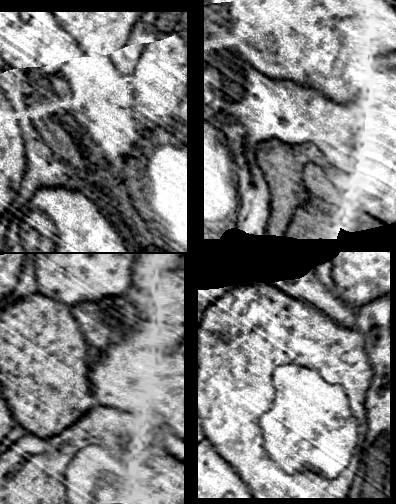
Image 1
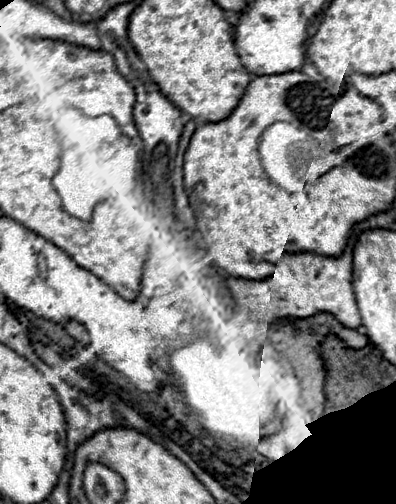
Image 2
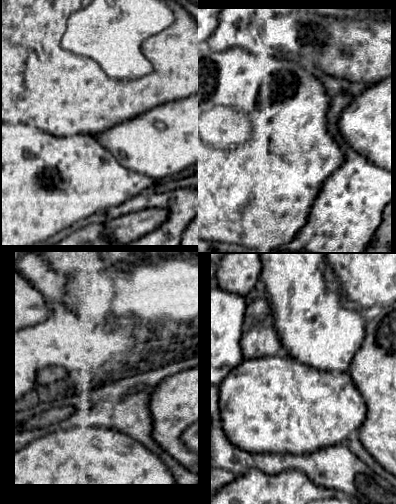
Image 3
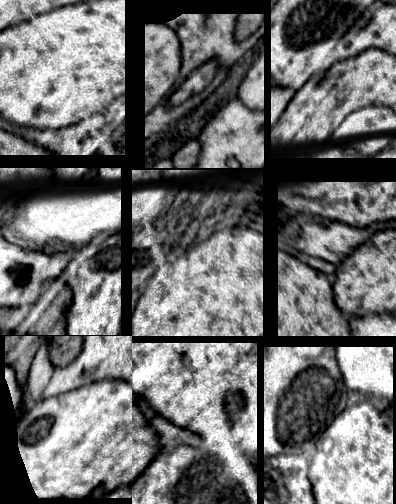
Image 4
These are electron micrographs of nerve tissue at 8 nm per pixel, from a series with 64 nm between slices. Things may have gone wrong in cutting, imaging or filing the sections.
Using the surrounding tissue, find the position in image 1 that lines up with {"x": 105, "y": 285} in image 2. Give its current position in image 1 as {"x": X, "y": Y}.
{"x": 79, "y": 48}

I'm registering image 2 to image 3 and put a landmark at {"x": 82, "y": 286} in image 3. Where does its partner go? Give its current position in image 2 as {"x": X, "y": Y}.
{"x": 164, "y": 302}

